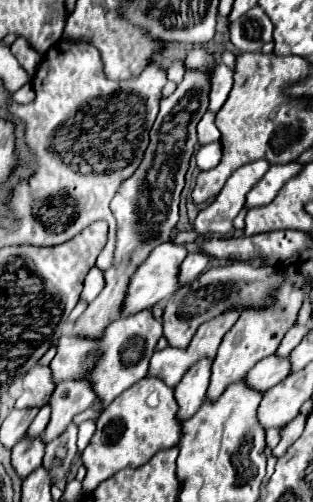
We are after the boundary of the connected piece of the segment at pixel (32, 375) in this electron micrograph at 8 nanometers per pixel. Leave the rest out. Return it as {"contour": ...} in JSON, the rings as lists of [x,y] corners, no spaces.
{"contour":[[[36,365],[24,377],[24,389],[16,401],[16,407],[18,409],[44,407],[48,403],[52,391],[54,391],[54,385],[50,383],[50,367]]]}

